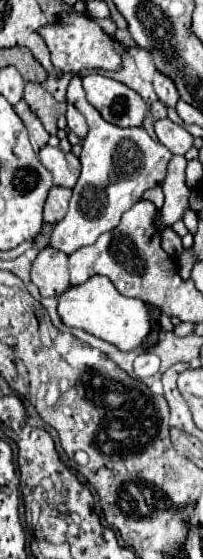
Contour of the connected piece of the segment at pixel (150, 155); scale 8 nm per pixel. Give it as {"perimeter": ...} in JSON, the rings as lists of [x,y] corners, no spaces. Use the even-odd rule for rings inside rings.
{"perimeter":[[[75,75],[69,83],[67,103],[79,109],[89,125],[89,133],[83,139],[83,151],[79,157],[83,165],[81,177],[73,187],[73,197],[65,219],[53,227],[51,235],[51,247],[71,255],[85,245],[93,245],[99,235],[115,229],[121,221],[121,215],[139,203],[147,189],[163,185],[167,163],[171,161],[173,153],[159,141],[155,143],[143,127],[123,129],[107,123],[99,111],[87,103],[79,75]]]}

